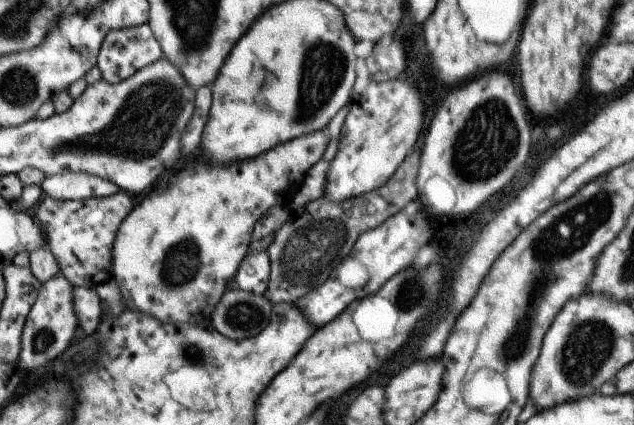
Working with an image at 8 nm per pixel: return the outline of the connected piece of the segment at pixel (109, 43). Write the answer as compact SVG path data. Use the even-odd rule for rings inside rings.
M145 23L136 27L113 29L103 41L98 54L97 65L103 73L103 79L108 80L110 83L118 83L133 76L144 66L149 66L164 57L161 43L154 35L152 26Z

